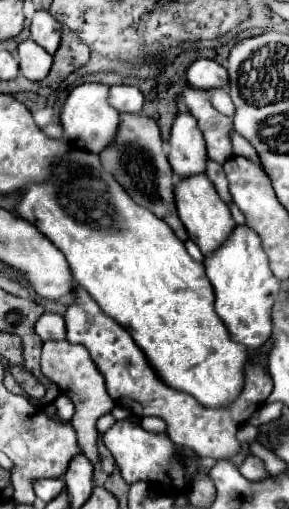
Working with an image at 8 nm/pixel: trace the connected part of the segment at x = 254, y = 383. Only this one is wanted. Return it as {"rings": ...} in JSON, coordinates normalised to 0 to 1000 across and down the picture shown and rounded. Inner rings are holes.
{"rings":[[[260,562],[246,578],[246,593],[225,613],[225,637],[232,637],[232,668],[253,676],[287,676],[336,723],[356,731],[370,747],[370,770],[398,790],[426,790],[412,798],[453,802],[453,809],[481,821],[495,817],[543,817],[564,821],[585,837],[578,857],[606,872],[633,872],[668,880],[696,896],[723,896],[744,904],[806,896],[827,884],[827,868],[813,861],[827,837],[917,794],[945,766],[938,739],[896,719],[862,711],[848,723],[848,762],[834,778],[792,798],[792,802],[709,802],[696,798],[668,778],[599,766],[571,758],[550,739],[516,719],[509,703],[495,699],[488,684],[460,672],[453,656],[419,644],[398,629],[363,621],[336,593],[280,566]]]}

